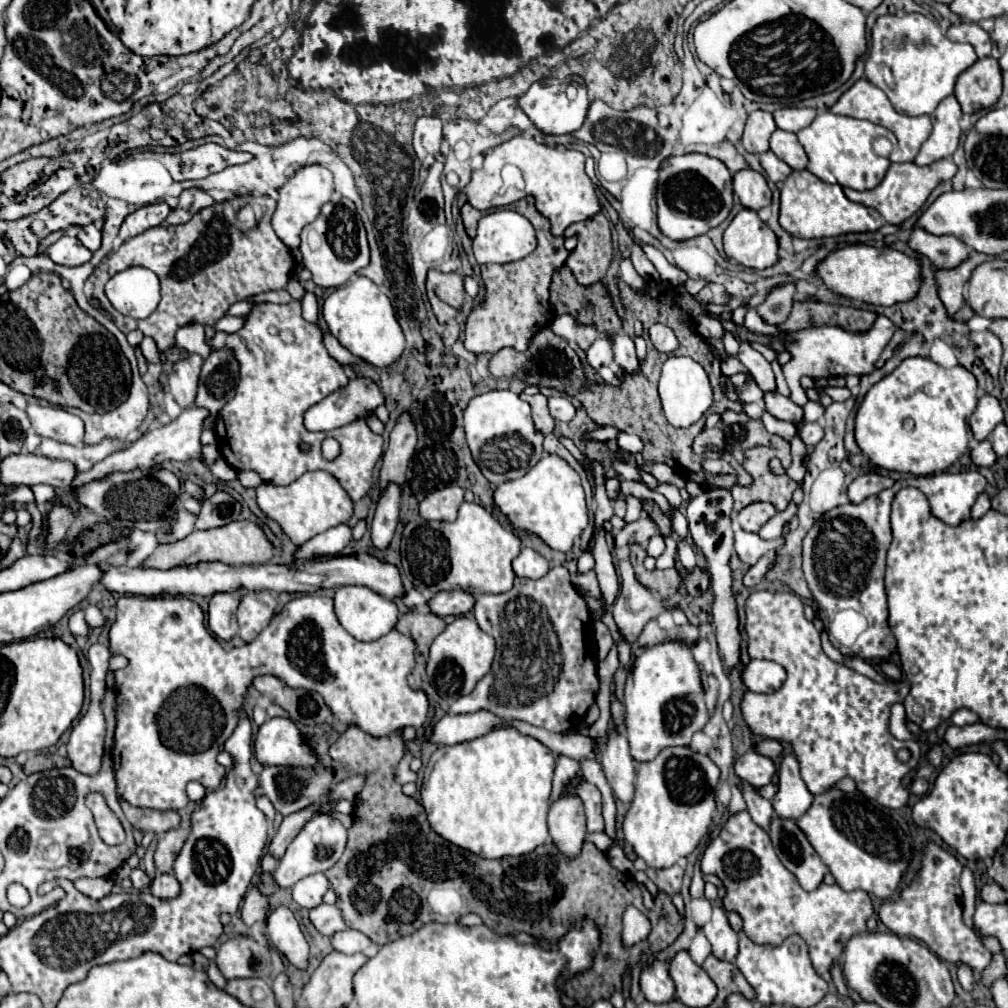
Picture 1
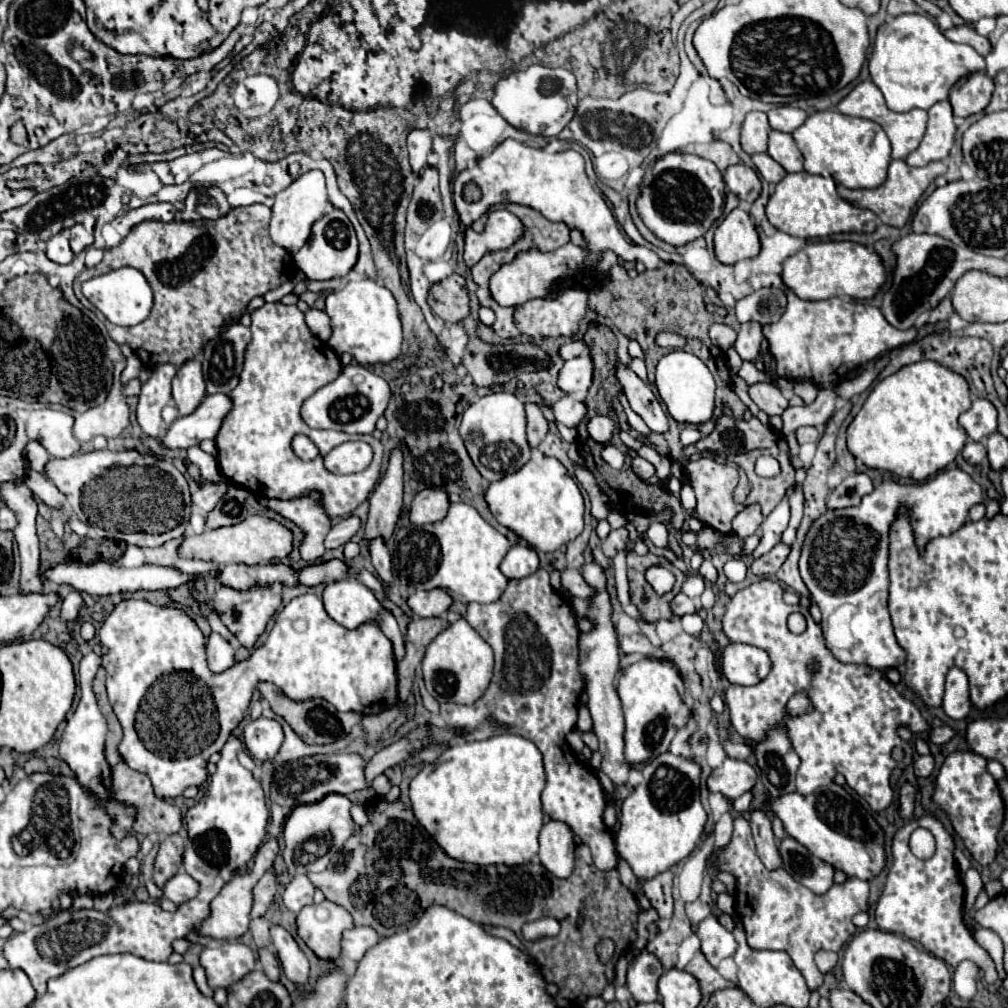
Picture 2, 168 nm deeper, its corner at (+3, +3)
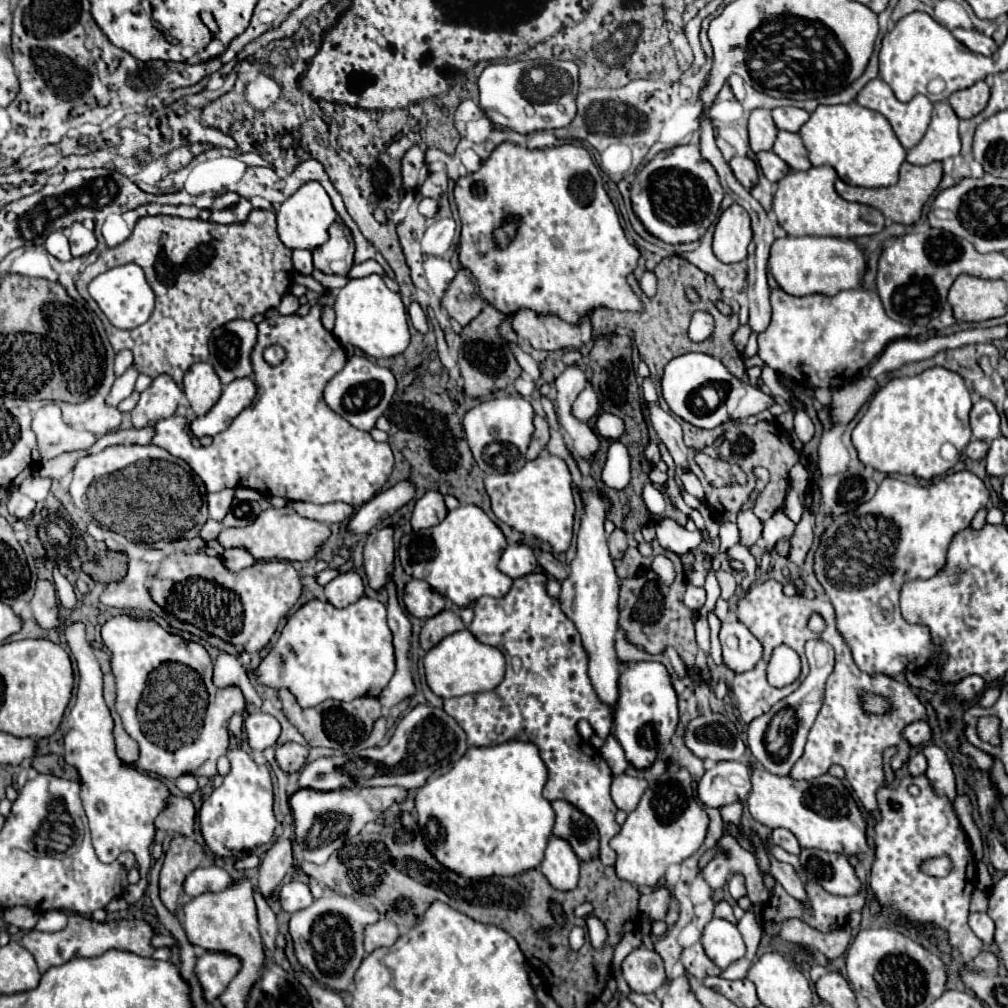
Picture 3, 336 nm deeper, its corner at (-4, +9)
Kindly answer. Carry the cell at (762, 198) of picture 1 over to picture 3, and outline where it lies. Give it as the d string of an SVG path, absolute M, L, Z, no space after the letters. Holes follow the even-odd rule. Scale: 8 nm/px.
M734 156L730 162L730 168L734 172L734 176L740 180L740 184L744 188L754 188L756 182L758 182L758 168L754 164L754 160L750 160L748 156L746 158L740 158L740 156Z

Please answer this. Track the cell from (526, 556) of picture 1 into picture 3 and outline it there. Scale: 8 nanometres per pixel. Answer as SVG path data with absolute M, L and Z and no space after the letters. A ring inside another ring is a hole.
M512 544L504 550L500 562L498 562L498 568L508 574L510 578L520 578L524 574L530 574L538 568L538 560L536 560L536 554L532 550L532 546L528 544Z

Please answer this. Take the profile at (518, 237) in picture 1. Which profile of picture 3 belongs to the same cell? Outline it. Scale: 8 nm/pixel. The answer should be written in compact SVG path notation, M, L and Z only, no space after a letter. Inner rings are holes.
M502 142L492 154L488 160L482 162L480 170L472 172L472 174L466 174L464 178L460 178L456 182L456 188L454 188L454 200L458 204L458 214L460 214L460 220L462 220L462 238L460 238L460 262L464 268L470 270L470 274L474 274L478 278L478 288L480 288L480 296L484 300L488 300L496 310L500 310L502 314L514 314L516 310L520 308L532 308L536 310L538 314L558 314L560 318L564 318L566 322L576 322L580 316L588 314L592 308L596 306L606 306L606 308L612 308L612 310L630 310L630 312L642 312L644 306L642 306L642 300L634 294L634 290L630 288L630 284L626 282L626 276L630 272L634 271L636 264L638 264L638 258L640 258L640 252L634 244L628 242L622 226L620 226L620 220L618 220L618 212L614 208L614 204L610 202L606 190L604 190L604 182L602 182L602 176L598 172L598 166L594 164L592 156L588 154L586 148L582 146L574 146L574 144L564 144L564 146L552 146L552 148L540 148L540 150L530 150L526 146L520 146L520 144L514 144L514 142ZM472 184L484 184L486 192L484 196L474 196L472 194ZM508 214L518 214L520 216L520 228L516 232L516 238L510 242L508 248L504 250L498 250L494 246L494 240L492 240L492 230L498 228L504 218Z

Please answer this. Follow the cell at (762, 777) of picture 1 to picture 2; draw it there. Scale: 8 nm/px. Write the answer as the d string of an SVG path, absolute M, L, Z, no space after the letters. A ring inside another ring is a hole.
M729 760L715 768L707 778L707 788L713 794L723 794L729 800L739 798L743 792L749 792L757 780L757 772L745 760Z

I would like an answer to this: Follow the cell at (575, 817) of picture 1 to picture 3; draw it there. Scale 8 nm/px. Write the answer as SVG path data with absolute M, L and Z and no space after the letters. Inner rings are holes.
M552 834L548 838L548 846L540 870L546 874L546 878L554 888L572 890L578 884L580 860L576 858L576 854L572 854L572 846L568 846L564 838L556 838Z

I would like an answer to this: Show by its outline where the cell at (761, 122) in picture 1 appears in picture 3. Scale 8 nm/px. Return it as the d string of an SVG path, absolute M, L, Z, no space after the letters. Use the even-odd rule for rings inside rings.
M754 110L750 114L748 134L750 134L750 148L754 152L772 150L772 144L776 140L778 128L776 128L776 124L772 120L770 110Z

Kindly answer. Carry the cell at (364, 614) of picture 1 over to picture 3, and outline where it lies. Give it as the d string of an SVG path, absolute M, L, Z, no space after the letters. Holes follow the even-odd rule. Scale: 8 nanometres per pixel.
M346 572L334 578L326 588L326 598L336 608L346 608L364 596L364 582L356 572Z

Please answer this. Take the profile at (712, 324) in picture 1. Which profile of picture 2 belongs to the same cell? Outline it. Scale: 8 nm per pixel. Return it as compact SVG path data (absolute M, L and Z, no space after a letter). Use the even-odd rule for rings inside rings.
M713 324L713 326L709 328L709 336L711 336L711 340L713 340L723 352L727 352L727 350L735 344L737 332L735 332L731 326L725 326L725 324Z

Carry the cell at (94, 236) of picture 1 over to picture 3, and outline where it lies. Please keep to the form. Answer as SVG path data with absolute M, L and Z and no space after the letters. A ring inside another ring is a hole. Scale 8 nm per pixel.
M74 222L70 226L68 240L70 240L72 256L84 256L84 254L92 252L96 248L96 244L98 244L96 236L94 236L94 230L88 230L82 222Z

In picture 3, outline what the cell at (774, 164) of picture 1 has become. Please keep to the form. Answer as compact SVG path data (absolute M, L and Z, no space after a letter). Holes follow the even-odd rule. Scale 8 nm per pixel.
M768 150L768 152L758 152L758 164L760 164L764 176L766 176L770 182L778 182L780 178L784 178L784 176L790 172L788 164L786 164L780 156L776 156L772 150Z

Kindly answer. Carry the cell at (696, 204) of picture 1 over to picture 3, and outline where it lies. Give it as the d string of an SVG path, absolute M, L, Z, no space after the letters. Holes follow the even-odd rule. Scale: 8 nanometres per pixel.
M676 146L650 160L632 182L632 208L650 234L666 244L694 242L718 218L724 188L716 170L704 162L698 146Z

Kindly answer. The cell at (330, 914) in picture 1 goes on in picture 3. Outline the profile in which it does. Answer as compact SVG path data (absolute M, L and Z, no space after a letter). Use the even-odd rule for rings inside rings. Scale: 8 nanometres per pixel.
M332 894L314 900L308 908L298 910L290 918L290 936L294 940L298 962L306 972L314 976L314 980L330 990L348 990L358 970L364 946L362 946L362 932L366 924L374 924L380 918L376 910L368 910L358 902Z

